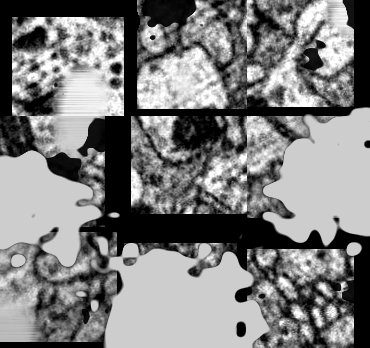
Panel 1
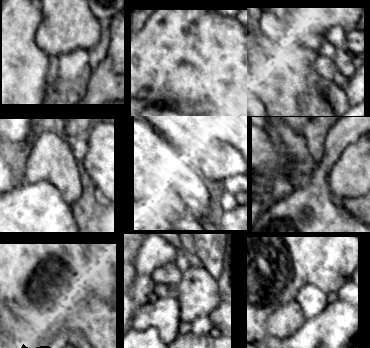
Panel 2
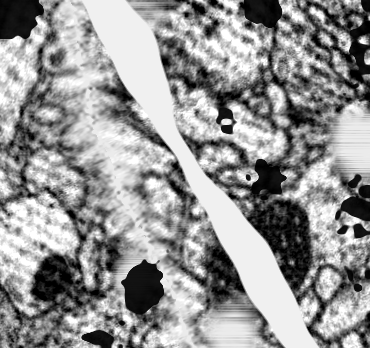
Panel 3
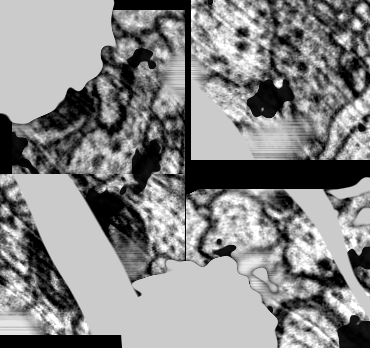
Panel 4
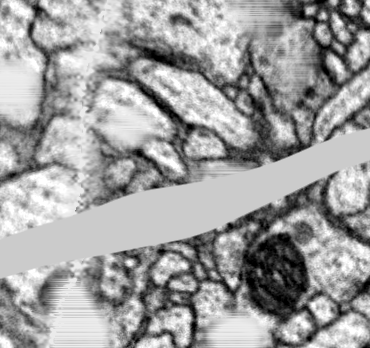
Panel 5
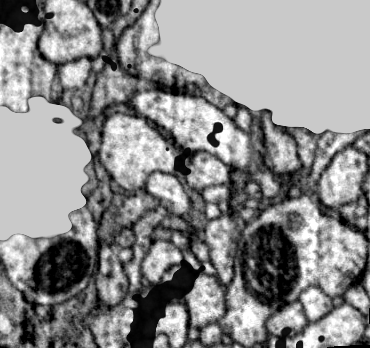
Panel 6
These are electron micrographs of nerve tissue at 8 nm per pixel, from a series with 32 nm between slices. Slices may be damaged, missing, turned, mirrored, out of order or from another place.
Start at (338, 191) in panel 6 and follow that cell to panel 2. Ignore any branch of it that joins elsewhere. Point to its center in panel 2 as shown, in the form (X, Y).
(358, 170)

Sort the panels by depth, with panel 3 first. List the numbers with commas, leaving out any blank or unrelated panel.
3, 1, 4, 2, 5, 6

